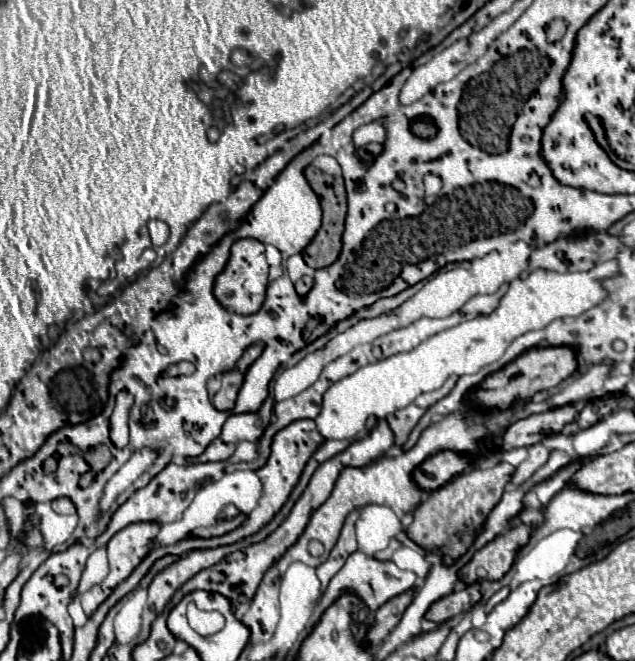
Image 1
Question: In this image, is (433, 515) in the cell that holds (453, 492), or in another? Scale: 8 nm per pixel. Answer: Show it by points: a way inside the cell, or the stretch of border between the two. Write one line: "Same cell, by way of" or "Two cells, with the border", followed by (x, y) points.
Same cell, by way of (446, 504)

